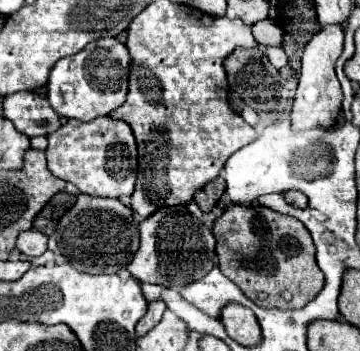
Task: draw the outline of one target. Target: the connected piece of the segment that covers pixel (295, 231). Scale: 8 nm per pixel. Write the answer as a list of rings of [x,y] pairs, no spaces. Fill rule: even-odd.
[[[231,205],[215,221],[219,269],[251,301],[275,309],[301,309],[325,285],[325,277],[315,261],[311,233],[291,215],[281,215],[261,205]]]

